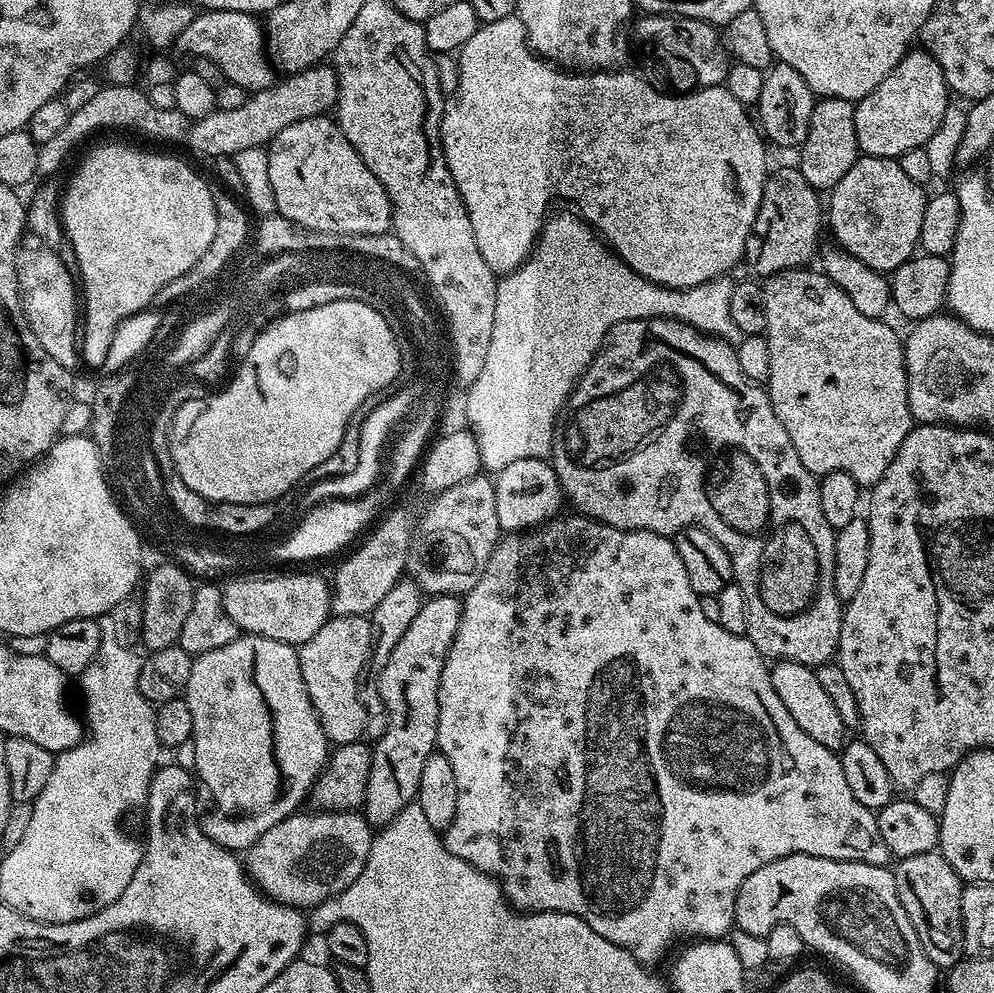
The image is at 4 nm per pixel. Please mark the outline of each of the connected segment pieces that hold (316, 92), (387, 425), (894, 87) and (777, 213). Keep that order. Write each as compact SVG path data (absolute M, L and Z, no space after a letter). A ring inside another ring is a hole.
M321 62L277 79L268 88L251 93L246 106L234 110L217 108L215 112L206 114L206 118L195 121L189 127L187 147L192 147L204 156L231 158L238 154L238 150L246 150L250 146L262 148L271 144L279 132L286 130L286 126L294 126L294 122L331 113L338 98L338 82L335 67L328 65L327 68L326 65Z
M400 390L394 399L392 399L392 397L386 398L380 406L373 410L372 414L367 416L363 422L363 426L361 426L361 435L357 442L357 460L354 471L338 477L333 476L328 479L322 479L309 485L304 490L306 492L298 502L298 506L301 509L300 511L307 512L311 510L311 508L315 508L315 506L319 506L319 504L333 499L353 499L359 497L377 482L382 470L382 459L387 444L393 432L397 429L397 426L408 413L410 395L411 393L408 390Z
M909 50L866 98L855 101L854 134L861 153L898 158L906 150L925 147L938 130L949 103L950 89L938 62L929 52Z
M799 167L780 168L769 175L762 190L762 202L758 206L758 218L750 238L746 238L744 260L757 277L767 278L791 268L803 268L808 259L821 247L820 224L825 223L822 196L817 189L802 178Z

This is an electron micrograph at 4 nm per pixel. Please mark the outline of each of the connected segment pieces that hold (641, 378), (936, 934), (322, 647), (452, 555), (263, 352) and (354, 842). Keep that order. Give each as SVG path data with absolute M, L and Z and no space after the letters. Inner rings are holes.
M664 316L618 322L608 331L602 346L596 351L596 357L588 363L588 369L581 374L580 381L568 395L568 403L560 413L552 433L550 463L567 503L572 503L576 507L573 509L585 517L609 524L611 528L625 528L628 532L646 530L669 538L675 537L676 533L684 528L701 528L714 534L714 538L718 538L718 542L722 542L722 546L730 554L733 581L742 590L742 594L746 594L746 635L754 642L761 656L772 662L793 660L809 666L829 663L835 657L844 617L844 604L838 598L834 586L836 534L830 522L822 518L822 502L818 502L820 485L817 477L813 476L810 470L806 470L806 466L802 466L802 458L798 458L798 450L794 450L794 442L790 442L786 426L778 422L778 414L774 414L774 406L767 391L742 372L736 357L736 348L727 340L708 336L686 322L668 320Z
M938 850L914 854L900 860L897 865L894 875L898 898L918 934L918 942L922 942L922 950L926 950L930 962L934 962L937 969L953 968L966 956L962 926L962 890L965 881Z
M332 616L306 643L299 645L302 682L306 682L306 694L316 711L316 717L329 741L333 745L355 744L364 736L366 710L360 701L362 677L360 671L366 668L372 650L372 621L368 616Z
M481 474L466 482L458 482L458 486L450 486L445 492L435 493L432 500L424 508L420 521L415 521L410 535L412 541L408 547L407 575L420 587L421 593L428 596L463 597L482 578L482 570L486 570L486 562L502 539L498 526L498 506L496 505L496 486L487 475Z
M338 300L328 302L328 308L316 306L316 312L308 312L305 309L301 312L290 312L273 320L267 327L256 333L258 333L256 341L249 346L248 353L245 354L244 361L236 372L236 377L221 392L216 392L213 396L205 394L200 400L185 402L174 414L172 427L168 432L168 455L182 482L202 498L215 501L217 504L264 504L279 501L279 496L286 495L296 483L299 485L314 466L321 465L326 458L338 451L343 435L346 434L347 424L354 412L370 395L388 390L388 387L395 382L396 375L401 375L402 372L399 344L395 334L386 324L386 319L382 318L377 310L366 306L364 302Z
M297 811L278 826L270 826L254 846L246 849L248 879L271 900L289 904L291 908L311 910L334 894L346 890L370 854L373 825L359 811Z

